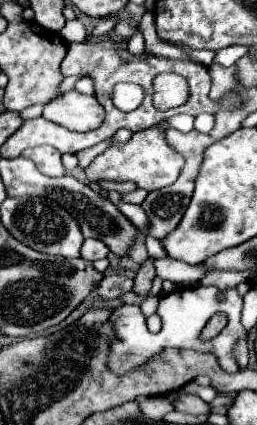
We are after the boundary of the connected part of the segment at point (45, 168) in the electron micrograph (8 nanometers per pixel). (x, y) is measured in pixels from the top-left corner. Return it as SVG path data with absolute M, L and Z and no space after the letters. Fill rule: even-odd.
M42 145L42 147L34 147L34 149L26 149L22 155L32 159L36 163L38 171L46 173L48 177L58 177L58 175L66 173L62 167L62 161L60 161L60 153L54 147Z

